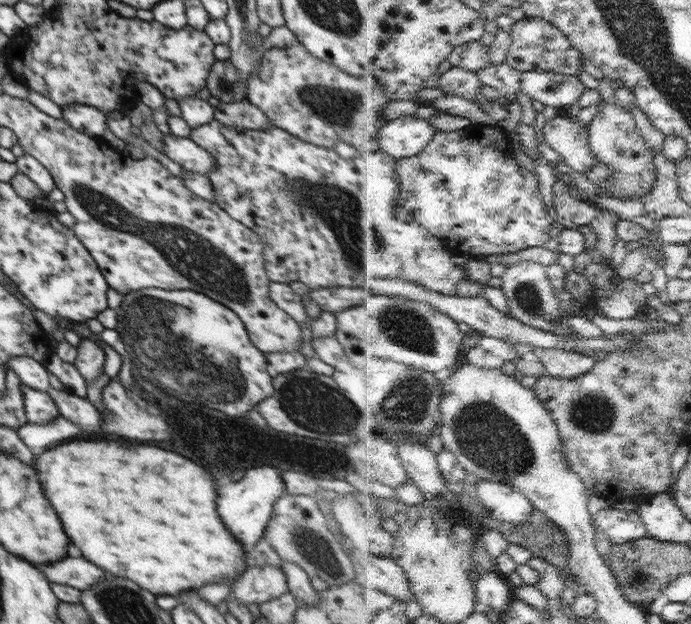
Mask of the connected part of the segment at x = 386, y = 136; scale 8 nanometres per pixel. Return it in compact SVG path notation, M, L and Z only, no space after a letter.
M417 114L398 117L386 123L381 131L380 149L398 160L422 153L439 134L431 121Z

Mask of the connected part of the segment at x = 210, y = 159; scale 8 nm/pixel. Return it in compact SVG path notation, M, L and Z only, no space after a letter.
M170 134L163 136L164 154L185 170L207 175L215 170L217 160L205 148L197 145L190 137L182 138Z

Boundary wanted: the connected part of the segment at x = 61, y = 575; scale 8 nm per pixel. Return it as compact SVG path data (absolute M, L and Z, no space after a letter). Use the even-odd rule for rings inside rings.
M66 558L53 564L40 565L39 568L51 583L65 584L81 591L104 578L104 570L84 558Z

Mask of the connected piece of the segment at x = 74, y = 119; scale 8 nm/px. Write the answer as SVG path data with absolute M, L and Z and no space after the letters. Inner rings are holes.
M73 104L60 107L65 122L83 134L101 137L108 130L108 115L94 106Z

